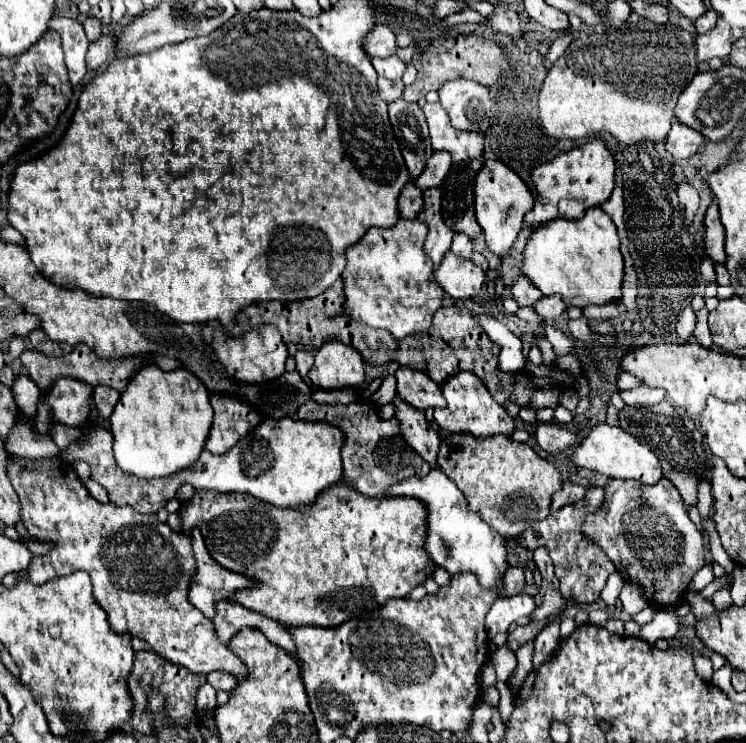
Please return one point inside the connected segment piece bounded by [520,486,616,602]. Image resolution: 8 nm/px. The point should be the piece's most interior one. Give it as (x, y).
(582, 567)

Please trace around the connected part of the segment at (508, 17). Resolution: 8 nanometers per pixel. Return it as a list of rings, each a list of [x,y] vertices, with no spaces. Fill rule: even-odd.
[[[506,4],[494,6],[488,28],[496,30],[496,32],[500,32],[504,36],[510,36],[510,38],[522,38],[526,34],[522,30],[522,20],[520,20],[518,12],[512,6],[506,6]]]

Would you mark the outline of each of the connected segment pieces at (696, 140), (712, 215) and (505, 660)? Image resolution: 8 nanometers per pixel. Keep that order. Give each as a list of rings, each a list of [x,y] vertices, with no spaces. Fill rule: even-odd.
[[[674,122],[672,130],[666,136],[666,150],[674,158],[688,158],[698,152],[702,142],[704,142],[704,138],[700,132],[692,132],[688,126]]]
[[[716,204],[708,206],[704,226],[706,226],[706,232],[704,232],[704,254],[710,260],[714,260],[716,264],[722,264],[726,260],[726,254],[724,254],[724,228],[720,224],[720,214],[718,214],[718,206]]]
[[[500,646],[494,654],[492,654],[492,664],[496,666],[496,676],[498,680],[506,682],[506,678],[510,676],[510,672],[516,668],[516,656],[512,650],[508,650],[506,646]]]

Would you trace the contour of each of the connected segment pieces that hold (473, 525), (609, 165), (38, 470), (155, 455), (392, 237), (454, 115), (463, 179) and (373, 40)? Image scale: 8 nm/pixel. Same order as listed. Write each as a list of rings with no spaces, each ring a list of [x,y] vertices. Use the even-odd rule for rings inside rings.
[[[432,468],[424,478],[414,474],[400,482],[390,484],[386,488],[388,496],[410,496],[420,500],[426,506],[426,542],[424,550],[434,560],[434,564],[442,566],[450,574],[454,572],[474,572],[484,588],[496,586],[500,582],[502,572],[506,570],[506,542],[494,528],[490,528],[478,514],[466,508],[466,498],[456,488],[452,480],[438,468]]]
[[[590,138],[588,144],[558,154],[552,162],[540,164],[532,170],[532,182],[536,186],[536,204],[526,214],[528,226],[554,220],[554,218],[582,218],[588,208],[606,202],[614,190],[614,158],[602,138]]]
[[[10,456],[10,458],[8,458],[8,476],[10,476],[10,482],[12,482],[16,494],[18,494],[18,500],[20,500],[20,520],[22,520],[22,524],[26,526],[28,534],[30,534],[36,542],[52,544],[52,546],[54,546],[54,548],[52,548],[48,554],[44,554],[44,556],[32,556],[30,566],[28,566],[28,578],[30,578],[30,582],[34,582],[34,584],[44,584],[44,582],[48,582],[50,578],[66,576],[66,574],[72,574],[72,572],[76,572],[76,570],[86,570],[86,572],[90,574],[90,578],[92,578],[94,600],[96,600],[98,606],[104,608],[104,612],[108,614],[108,624],[110,624],[110,628],[112,628],[114,632],[118,632],[118,634],[130,632],[132,636],[142,638],[142,640],[150,646],[150,650],[154,650],[158,656],[162,656],[164,660],[170,660],[172,664],[182,664],[184,668],[188,668],[188,670],[194,672],[194,674],[208,674],[208,672],[212,672],[212,670],[222,670],[222,672],[228,672],[228,674],[232,674],[232,676],[236,676],[236,678],[240,678],[240,680],[246,678],[246,666],[242,664],[242,660],[240,660],[236,654],[232,654],[232,652],[228,650],[226,644],[222,644],[222,642],[216,638],[212,620],[206,618],[202,612],[198,612],[198,608],[194,608],[194,606],[188,602],[188,594],[186,594],[186,592],[188,592],[188,580],[190,580],[190,576],[194,574],[194,556],[192,556],[192,550],[190,550],[190,540],[188,540],[184,534],[174,532],[166,522],[158,522],[158,518],[156,518],[154,514],[152,514],[152,516],[142,516],[140,512],[134,512],[134,508],[130,508],[130,506],[116,508],[116,504],[110,504],[110,502],[108,502],[108,504],[102,504],[102,502],[94,500],[94,498],[90,496],[90,492],[86,490],[86,486],[80,482],[76,470],[74,470],[64,458],[60,458],[60,456],[46,458],[46,460],[18,460],[16,456]]]
[[[156,364],[142,366],[128,388],[120,394],[110,416],[110,432],[114,434],[114,458],[118,466],[138,478],[164,478],[182,468],[192,466],[206,442],[212,424],[210,392],[186,368],[172,372],[160,370]]]
[[[400,218],[390,228],[368,228],[364,238],[344,252],[344,314],[350,320],[386,328],[396,340],[430,328],[434,312],[442,306],[444,288],[434,280],[432,260],[422,248],[426,234],[426,224]]]
[[[450,80],[440,90],[440,104],[450,114],[454,128],[486,132],[492,100],[488,88],[474,80]]]
[[[482,158],[454,164],[442,182],[442,218],[452,232],[462,232],[470,240],[482,234],[474,218],[474,178],[482,168]]]
[[[378,24],[370,36],[366,38],[366,52],[374,58],[374,56],[380,56],[380,58],[386,58],[386,56],[392,56],[396,54],[398,50],[398,44],[396,44],[396,34],[394,30],[390,30],[388,26],[384,24]]]

